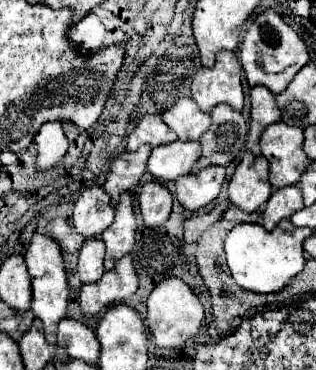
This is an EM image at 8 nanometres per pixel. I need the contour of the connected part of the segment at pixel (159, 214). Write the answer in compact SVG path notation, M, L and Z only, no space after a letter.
M158 181L144 183L138 199L140 199L142 221L146 227L156 229L166 223L170 209L172 209L172 195L162 183L158 183Z

